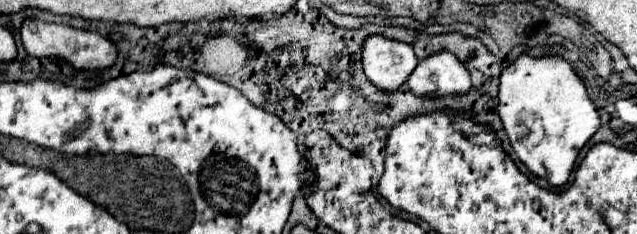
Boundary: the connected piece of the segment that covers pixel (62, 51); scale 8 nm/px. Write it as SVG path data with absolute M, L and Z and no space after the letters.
M26 17L20 27L22 47L32 57L62 57L74 69L106 69L116 61L116 47L100 33L76 29L58 23L46 23L38 17Z

